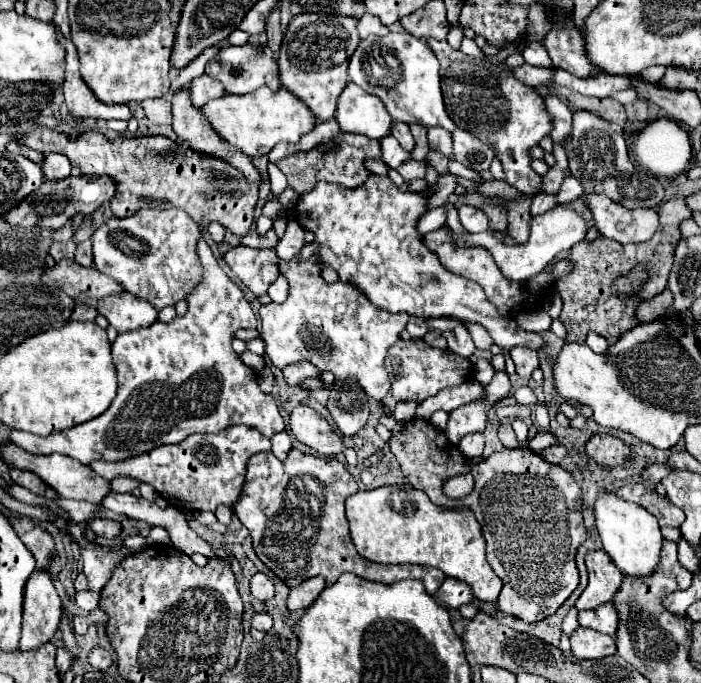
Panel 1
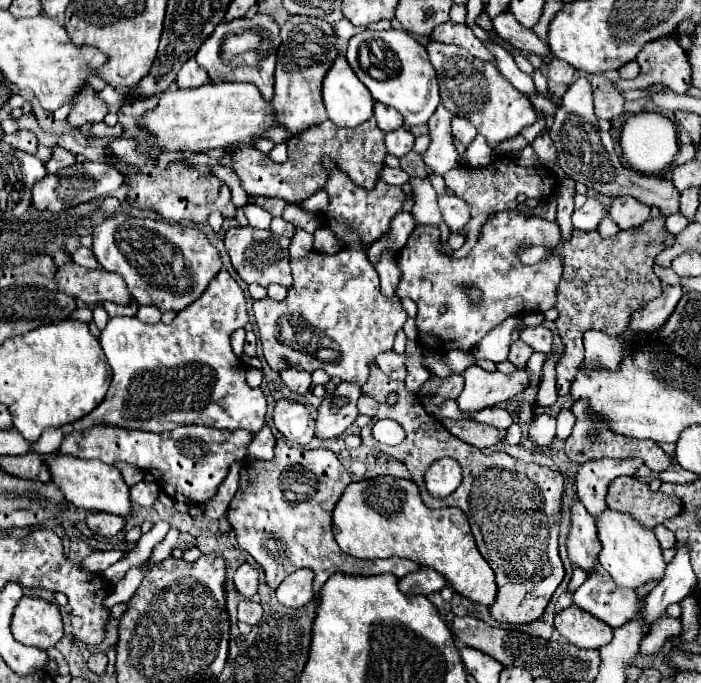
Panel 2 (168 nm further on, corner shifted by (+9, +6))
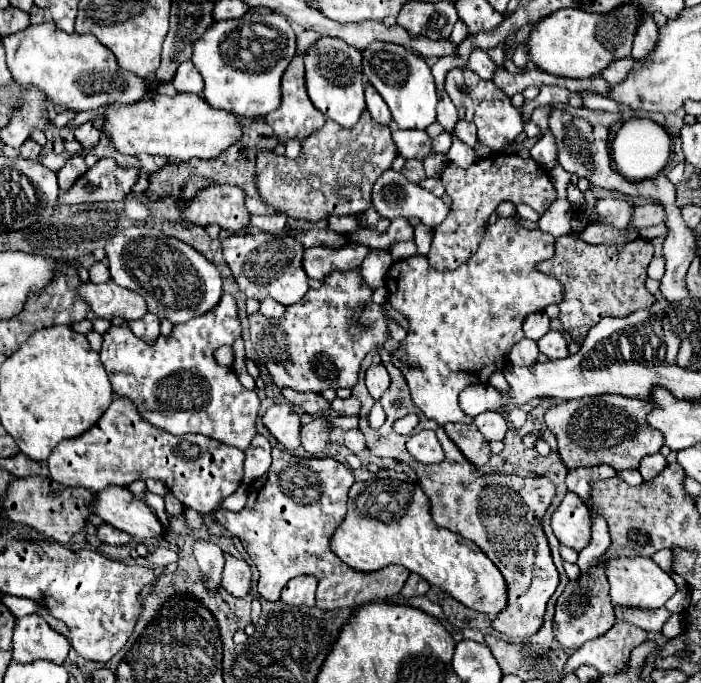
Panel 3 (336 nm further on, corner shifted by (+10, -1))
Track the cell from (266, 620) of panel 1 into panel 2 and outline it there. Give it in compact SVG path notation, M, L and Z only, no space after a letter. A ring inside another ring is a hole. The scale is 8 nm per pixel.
M241 600L239 602L239 608L237 608L237 618L239 622L245 622L245 624L257 624L263 616L263 608L261 604L253 602L253 600Z

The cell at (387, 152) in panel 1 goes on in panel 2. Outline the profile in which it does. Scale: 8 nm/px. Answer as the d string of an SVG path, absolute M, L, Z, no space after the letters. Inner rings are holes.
M401 128L401 130L393 132L393 134L387 134L385 136L387 154L393 154L397 158L405 156L413 148L413 140L415 140L415 136L407 128Z

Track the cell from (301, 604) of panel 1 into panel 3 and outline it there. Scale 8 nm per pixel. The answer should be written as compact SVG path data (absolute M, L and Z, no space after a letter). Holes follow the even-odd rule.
M300 575L286 583L282 589L282 601L288 605L314 605L314 593L316 593L318 581L312 575Z

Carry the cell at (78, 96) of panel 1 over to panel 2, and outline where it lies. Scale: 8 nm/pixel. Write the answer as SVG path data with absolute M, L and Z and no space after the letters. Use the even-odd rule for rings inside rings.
M85 84L71 104L73 106L67 116L67 122L75 128L81 128L85 122L101 122L109 112L107 104L99 98L97 90L91 84Z

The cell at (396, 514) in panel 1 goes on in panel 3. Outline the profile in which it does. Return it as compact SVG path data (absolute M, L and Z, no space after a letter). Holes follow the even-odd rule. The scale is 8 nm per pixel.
M368 479L350 487L348 513L336 529L330 549L356 571L378 571L390 563L410 569L446 591L468 609L498 615L508 603L508 587L498 567L472 541L442 529L430 515L430 501L418 483Z

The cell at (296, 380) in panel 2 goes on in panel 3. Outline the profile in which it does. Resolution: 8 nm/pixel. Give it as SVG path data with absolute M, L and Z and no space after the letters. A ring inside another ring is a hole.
M282 389L282 395L292 405L302 407L308 415L316 415L316 413L322 413L322 411L330 409L330 403L318 393L300 393L300 391L294 391L294 389Z

